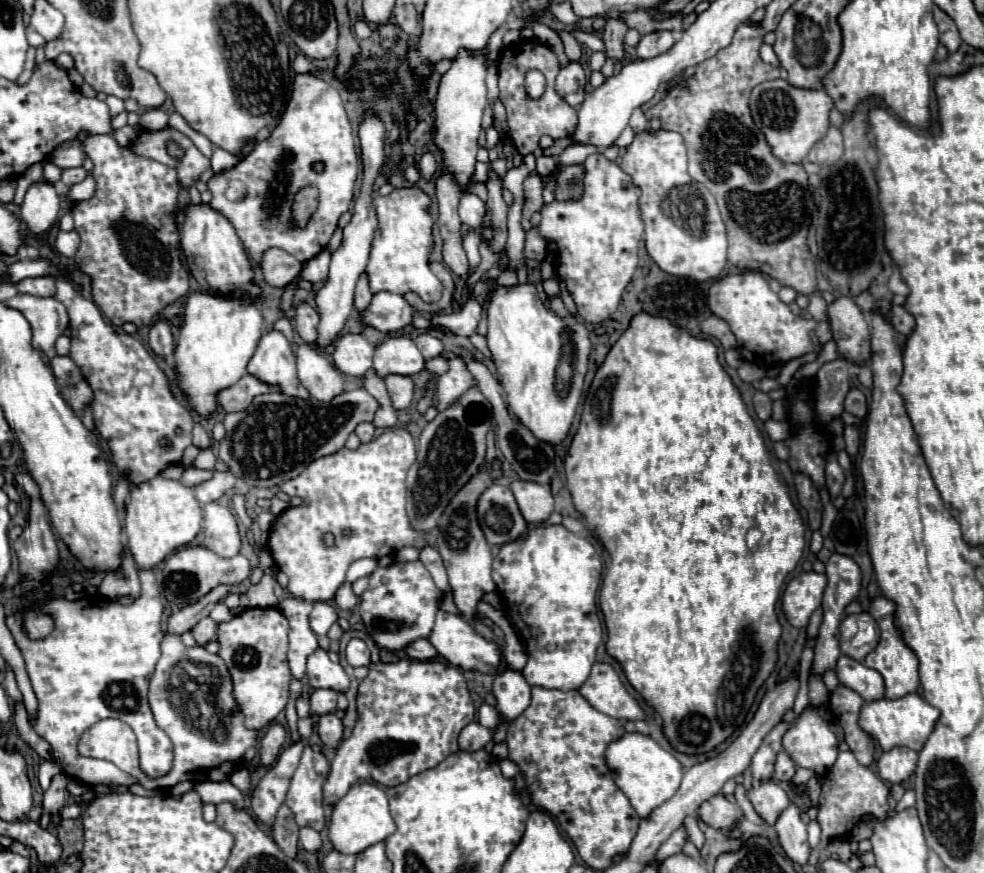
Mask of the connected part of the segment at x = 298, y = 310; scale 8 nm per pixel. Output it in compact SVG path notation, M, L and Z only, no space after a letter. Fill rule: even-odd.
M299 303L295 305L295 331L305 343L313 343L317 337L317 323L319 323L319 313L309 305L309 303Z

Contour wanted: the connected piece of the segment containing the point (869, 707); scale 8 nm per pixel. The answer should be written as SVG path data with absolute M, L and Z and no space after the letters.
M909 693L901 699L877 699L863 703L859 715L859 727L865 733L869 733L873 739L877 739L883 751L889 751L891 747L909 747L913 751L921 751L937 719L939 719L939 711L935 707L931 707L917 693Z

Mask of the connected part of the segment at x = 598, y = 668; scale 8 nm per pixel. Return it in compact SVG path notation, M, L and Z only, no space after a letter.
M595 663L579 693L601 713L615 719L643 719L639 703L627 693L619 675L607 663Z

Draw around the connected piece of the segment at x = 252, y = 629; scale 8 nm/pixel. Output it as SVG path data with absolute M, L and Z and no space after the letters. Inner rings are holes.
M245 609L243 613L235 615L229 623L221 623L217 629L217 641L219 641L219 653L221 659L225 661L231 679L233 679L233 697L237 699L237 707L241 707L245 715L245 727L259 731L265 725L273 723L275 717L285 709L287 697L289 697L289 679L291 671L287 665L287 651L289 651L289 623L287 617L275 609Z

